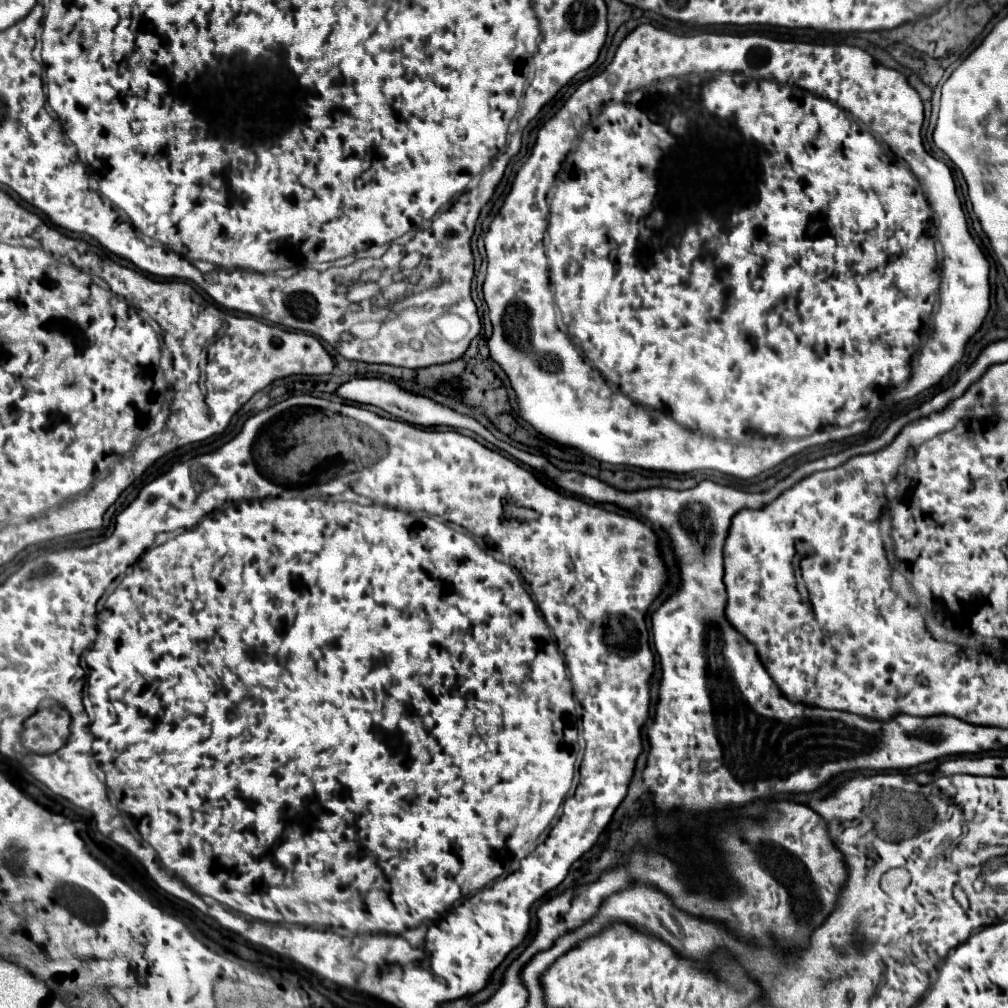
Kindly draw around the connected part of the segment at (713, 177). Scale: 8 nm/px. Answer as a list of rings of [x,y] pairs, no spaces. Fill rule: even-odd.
[[[640,24],[640,26],[638,26],[638,28],[636,28],[636,30],[632,30],[632,32],[630,32],[630,34],[628,34],[628,36],[626,36],[626,38],[624,38],[624,40],[622,40],[622,44],[620,44],[620,46],[618,46],[618,50],[616,50],[616,54],[614,54],[614,58],[612,58],[612,62],[610,62],[610,64],[608,64],[608,66],[606,66],[606,70],[604,70],[604,72],[602,72],[602,74],[598,74],[598,76],[594,76],[594,78],[590,78],[590,80],[586,80],[586,82],[582,82],[582,84],[580,84],[580,86],[578,86],[578,88],[576,88],[576,90],[574,90],[574,94],[572,94],[572,96],[570,96],[570,98],[568,98],[568,102],[566,102],[566,104],[564,104],[564,106],[562,106],[562,108],[560,108],[560,110],[558,110],[558,112],[556,112],[556,114],[554,114],[554,116],[552,116],[552,118],[550,118],[550,120],[548,120],[548,122],[546,122],[546,124],[544,124],[544,126],[542,126],[542,128],[540,128],[540,130],[538,130],[538,138],[536,138],[536,144],[534,144],[534,150],[532,150],[532,154],[530,154],[530,158],[528,158],[528,160],[526,160],[526,164],[524,164],[524,166],[522,166],[522,168],[520,168],[520,170],[518,170],[518,174],[516,174],[516,178],[514,178],[514,182],[512,182],[512,188],[510,188],[510,192],[508,192],[508,196],[506,196],[506,200],[504,200],[504,206],[502,206],[502,208],[500,208],[500,212],[498,212],[498,214],[496,214],[496,216],[494,216],[494,220],[492,220],[492,224],[490,224],[490,230],[488,230],[488,234],[486,234],[486,238],[484,238],[484,242],[486,242],[486,254],[488,254],[488,274],[486,274],[486,278],[485,278],[485,281],[484,281],[484,284],[483,284],[483,294],[484,294],[484,299],[485,299],[485,301],[486,301],[486,304],[488,304],[488,310],[490,310],[490,320],[492,320],[492,328],[494,328],[494,332],[492,332],[492,338],[490,338],[490,356],[492,356],[492,360],[494,360],[494,362],[498,362],[498,364],[500,364],[500,366],[502,366],[502,370],[504,370],[504,372],[506,372],[506,374],[508,374],[508,378],[510,378],[510,384],[512,384],[512,388],[514,388],[514,392],[516,392],[516,396],[518,396],[518,402],[520,402],[520,410],[522,410],[522,412],[520,412],[520,414],[522,414],[522,418],[524,418],[524,420],[526,420],[526,422],[530,422],[530,424],[532,424],[532,426],[534,426],[534,428],[536,428],[536,430],[538,430],[538,432],[540,432],[540,434],[542,434],[542,436],[546,436],[546,438],[550,438],[550,440],[554,440],[554,442],[558,442],[558,444],[566,444],[566,446],[574,446],[574,448],[580,448],[580,450],[584,450],[584,452],[586,452],[586,454],[590,454],[590,456],[592,456],[592,458],[596,458],[596,460],[600,460],[600,462],[608,462],[608,464],[626,464],[626,466],[638,466],[638,468],[643,468],[643,469],[646,469],[646,470],[654,470],[654,471],[664,471],[664,472],[668,472],[668,473],[672,473],[672,474],[682,474],[682,473],[687,473],[687,472],[692,472],[692,470],[718,470],[718,472],[720,472],[720,473],[723,473],[723,474],[734,474],[734,476],[735,476],[735,477],[736,477],[736,478],[740,478],[740,480],[744,480],[744,481],[746,481],[746,480],[751,480],[751,479],[753,479],[753,478],[755,478],[755,477],[757,477],[757,476],[758,476],[758,475],[759,475],[759,474],[760,474],[760,472],[764,472],[764,470],[768,470],[768,468],[772,468],[772,466],[776,466],[776,464],[780,464],[780,462],[782,462],[782,460],[786,460],[786,458],[788,458],[788,456],[792,456],[792,454],[796,454],[796,452],[800,452],[800,450],[802,450],[802,448],[806,448],[806,446],[812,446],[812,444],[818,444],[818,442],[822,442],[822,440],[820,440],[820,434],[816,434],[816,436],[810,436],[810,434],[812,434],[812,432],[816,432],[816,430],[820,430],[820,428],[826,428],[826,426],[848,426],[848,424],[852,424],[852,422],[855,422],[855,423],[854,423],[854,424],[853,424],[853,425],[851,425],[851,426],[850,426],[850,427],[851,427],[851,428],[853,428],[853,429],[854,429],[854,435],[856,435],[856,434],[860,434],[860,433],[863,433],[863,432],[865,432],[865,431],[867,431],[867,430],[868,430],[868,429],[869,429],[869,427],[870,427],[870,424],[869,424],[869,423],[868,423],[868,422],[867,422],[867,421],[864,421],[864,420],[863,420],[863,421],[857,421],[857,422],[856,422],[856,420],[862,420],[862,418],[864,418],[864,416],[866,416],[866,414],[864,414],[864,412],[866,412],[866,410],[864,410],[864,408],[866,408],[866,406],[868,406],[868,404],[872,404],[872,402],[878,402],[878,394],[880,394],[880,392],[882,392],[882,390],[886,390],[886,388],[894,388],[894,386],[898,386],[898,384],[902,384],[902,382],[904,382],[904,380],[906,380],[906,378],[908,378],[908,374],[910,374],[910,368],[912,368],[912,360],[914,360],[914,354],[916,354],[916,352],[918,352],[918,348],[920,348],[920,336],[922,336],[922,330],[924,330],[924,328],[928,328],[928,326],[930,326],[930,340],[928,340],[928,342],[926,342],[926,344],[924,344],[924,346],[922,346],[922,354],[920,354],[920,360],[918,360],[918,364],[916,364],[916,366],[914,366],[914,370],[912,370],[912,380],[906,380],[906,382],[904,382],[904,388],[900,388],[900,392],[898,392],[898,400],[904,400],[904,398],[912,398],[912,396],[916,396],[916,394],[920,394],[920,392],[922,392],[922,390],[926,390],[926,388],[930,388],[930,386],[934,386],[934,384],[938,384],[938,382],[940,382],[940,380],[942,380],[942,376],[946,376],[946,374],[948,374],[948,372],[950,372],[950,370],[952,370],[952,366],[954,366],[954,364],[956,364],[956,362],[958,362],[958,360],[960,360],[960,358],[962,358],[962,352],[964,352],[964,344],[966,344],[966,342],[968,342],[968,338],[970,338],[970,336],[972,336],[972,334],[974,334],[974,332],[976,332],[976,330],[978,330],[978,328],[980,328],[980,324],[982,324],[982,320],[984,320],[984,316],[986,316],[986,312],[988,312],[988,308],[990,308],[990,284],[988,284],[988,268],[990,268],[990,266],[988,266],[988,262],[986,262],[986,258],[984,258],[984,254],[982,254],[982,252],[980,252],[980,248],[978,248],[978,246],[976,246],[976,242],[974,242],[974,240],[972,240],[972,236],[970,236],[970,234],[968,234],[968,226],[966,226],[966,218],[964,218],[964,212],[962,212],[962,206],[960,206],[960,200],[958,200],[958,196],[956,196],[956,188],[954,188],[954,180],[952,180],[952,174],[950,174],[950,168],[948,168],[948,166],[946,166],[946,164],[945,164],[945,163],[944,163],[944,162],[942,162],[942,161],[940,161],[940,160],[938,160],[938,159],[936,159],[936,158],[932,158],[932,156],[930,156],[930,153],[928,153],[928,152],[927,152],[927,151],[926,151],[926,150],[924,150],[924,146],[922,146],[922,136],[920,136],[920,130],[922,130],[922,120],[924,120],[924,114],[922,114],[922,100],[920,100],[920,96],[918,96],[918,92],[916,92],[916,90],[914,90],[914,88],[912,88],[912,86],[910,86],[910,84],[908,84],[908,82],[906,82],[906,78],[904,78],[904,74],[900,74],[900,72],[898,72],[898,70],[892,70],[892,68],[884,68],[884,66],[882,66],[882,64],[878,64],[878,62],[876,62],[876,60],[874,60],[874,58],[872,58],[872,56],[870,56],[870,54],[868,54],[868,52],[866,52],[866,50],[862,50],[862,48],[856,48],[856,46],[848,46],[848,44],[810,44],[810,42],[792,42],[792,40],[779,40],[779,39],[775,39],[775,38],[772,38],[772,37],[770,37],[770,36],[769,36],[769,35],[765,35],[765,34],[762,34],[762,33],[753,33],[753,34],[744,34],[744,35],[731,35],[731,34],[714,34],[714,32],[700,32],[700,34],[695,34],[695,33],[694,33],[694,32],[693,32],[693,33],[691,33],[691,34],[690,34],[690,33],[689,33],[689,34],[684,34],[684,35],[678,35],[678,34],[677,34],[677,33],[674,33],[674,32],[671,32],[671,31],[669,31],[669,30],[667,30],[667,29],[666,29],[666,28],[663,28],[663,27],[655,27],[655,26],[652,26],[652,24]],[[870,130],[872,130],[872,132],[874,132],[874,134],[876,134],[876,136],[878,136],[878,138],[880,138],[880,140],[882,140],[882,142],[884,142],[884,144],[886,144],[886,146],[888,146],[888,148],[890,148],[890,150],[892,150],[892,152],[896,152],[896,154],[898,154],[898,156],[900,156],[900,158],[902,158],[902,160],[900,160],[900,158],[896,158],[896,156],[894,156],[894,154],[892,154],[892,152],[890,152],[890,150],[888,150],[888,148],[886,148],[886,146],[884,146],[884,144],[878,144],[878,140],[876,140],[876,138],[874,138],[874,134],[872,134],[872,132],[870,132]],[[602,148],[610,148],[610,160],[606,160],[606,158],[604,158],[604,152],[606,152],[606,150],[602,150]],[[908,166],[910,166],[910,168],[912,168],[912,172],[916,172],[916,178],[918,178],[918,180],[916,180],[916,178],[914,178],[914,174],[912,174],[912,172],[910,172],[910,190],[906,190],[906,188],[908,188]],[[554,178],[556,178],[556,184],[558,184],[558,186],[556,186],[556,188],[558,188],[558,190],[556,190],[556,196],[554,196],[554,198],[552,198],[552,202],[550,202],[550,216],[548,216],[548,226],[546,226],[546,232],[548,232],[548,236],[550,236],[550,246],[548,246],[548,252],[546,252],[546,248],[544,248],[544,238],[542,238],[542,202],[546,202],[546,194],[548,194],[548,190],[550,190],[550,186],[552,186],[552,184],[554,184]],[[702,208],[708,208],[708,210],[712,210],[712,216],[716,216],[716,224],[708,224],[708,222],[700,222],[700,212],[702,212]],[[926,222],[930,222],[930,224],[932,224],[932,226],[934,226],[934,228],[938,228],[938,230],[936,230],[936,236],[934,236],[934,232],[928,232],[928,230],[926,230],[926,228],[928,228],[928,224],[926,224]],[[936,242],[940,242],[940,244],[942,244],[942,262],[940,262],[940,266],[938,266],[938,260],[936,260],[936,258],[938,258],[938,256],[936,256],[936,250],[934,250],[934,248],[936,248]],[[554,304],[556,304],[556,306],[558,306],[558,308],[560,308],[560,312],[562,312],[562,320],[564,320],[564,324],[566,324],[566,328],[568,328],[568,336],[570,336],[570,338],[568,338],[568,336],[566,336],[566,334],[564,334],[564,332],[562,332],[562,330],[560,330],[560,328],[558,328],[558,324],[556,324],[556,310],[554,310]],[[744,434],[754,434],[754,436],[774,436],[774,438],[783,438],[783,439],[784,439],[784,438],[785,438],[785,439],[798,439],[798,438],[800,438],[800,436],[808,436],[808,438],[800,438],[800,440],[784,440],[784,444],[774,444],[774,446],[772,446],[772,448],[756,448],[756,446],[746,446],[746,444],[732,444],[732,442],[728,442],[728,438],[730,438],[730,440],[736,440],[736,442],[742,442],[742,440],[744,440]]]

